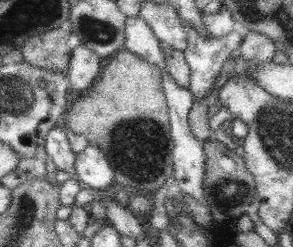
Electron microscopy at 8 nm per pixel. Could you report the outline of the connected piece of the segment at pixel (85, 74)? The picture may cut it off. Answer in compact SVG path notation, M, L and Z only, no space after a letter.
M80 45L72 50L68 77L71 78L72 89L85 93L100 76L101 57L91 48Z

